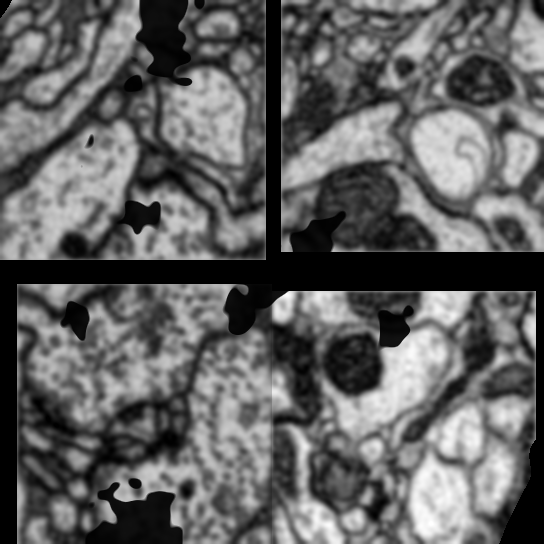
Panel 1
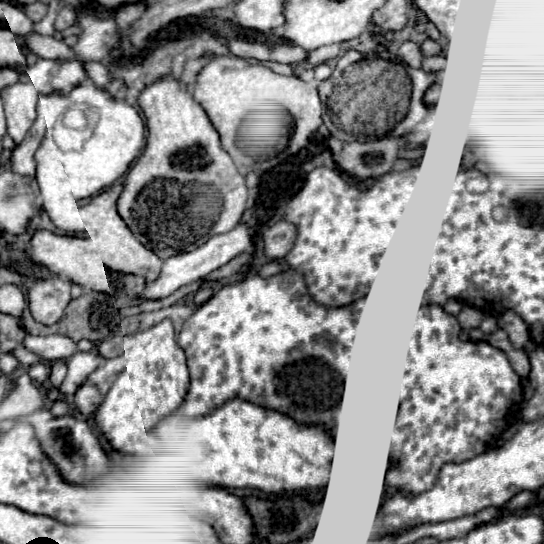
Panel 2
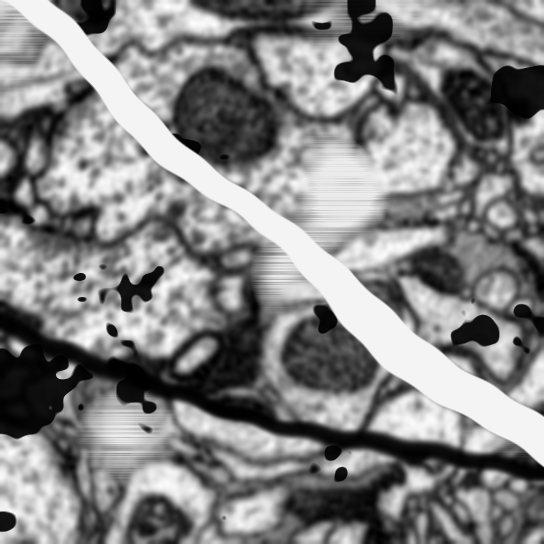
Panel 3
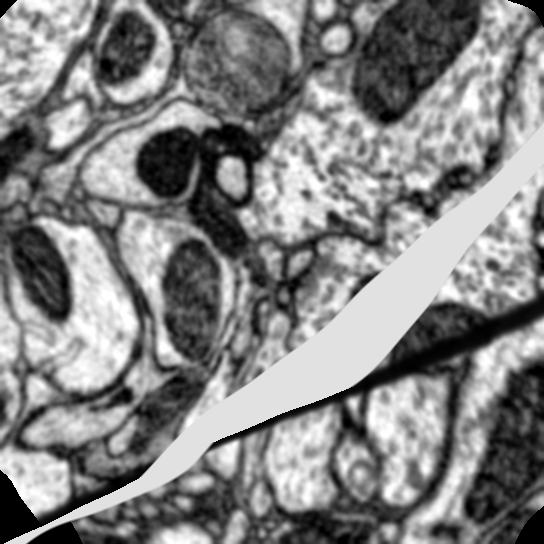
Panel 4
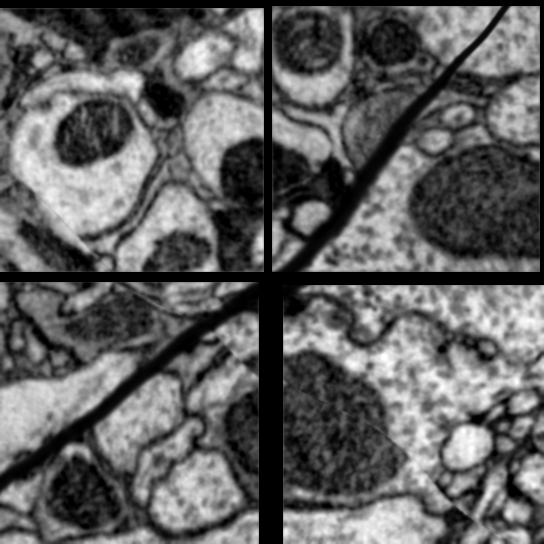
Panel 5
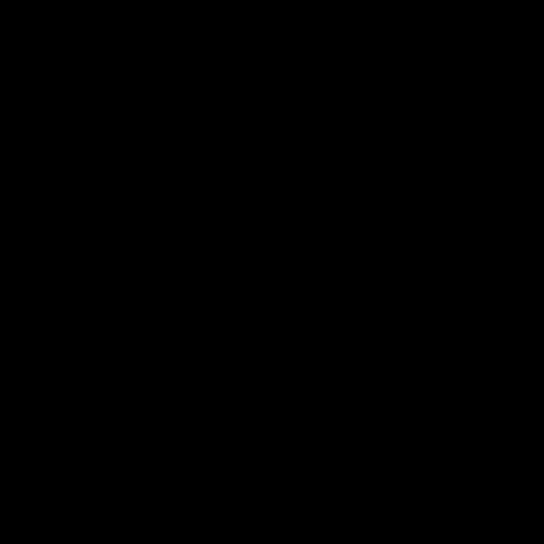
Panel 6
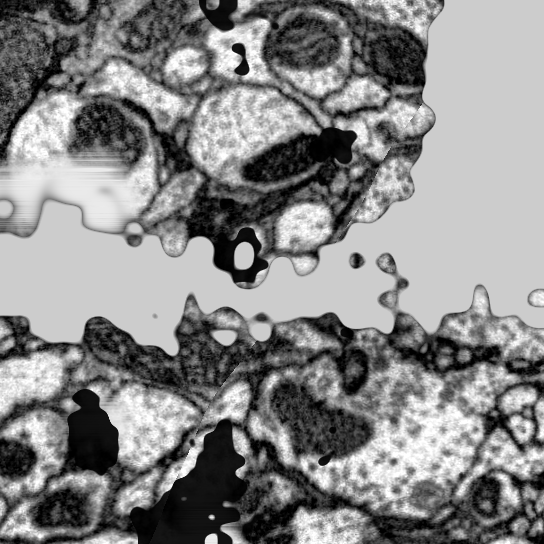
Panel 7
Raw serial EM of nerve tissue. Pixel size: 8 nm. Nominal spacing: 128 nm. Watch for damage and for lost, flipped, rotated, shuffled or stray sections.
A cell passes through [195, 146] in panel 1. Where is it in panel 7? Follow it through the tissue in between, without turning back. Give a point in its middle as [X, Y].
[146, 421]

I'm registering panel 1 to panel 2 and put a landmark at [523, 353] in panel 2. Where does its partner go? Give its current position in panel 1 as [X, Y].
[96, 445]

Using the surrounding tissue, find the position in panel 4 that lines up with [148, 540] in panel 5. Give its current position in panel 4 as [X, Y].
[407, 531]

